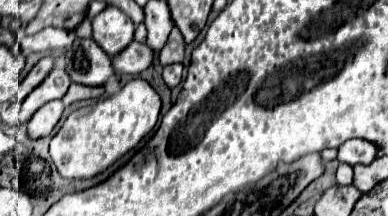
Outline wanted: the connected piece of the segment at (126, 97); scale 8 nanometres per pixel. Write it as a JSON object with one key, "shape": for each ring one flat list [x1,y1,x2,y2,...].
{"shape":[[142,78,130,80,118,94,74,110,50,140,50,156,64,178,92,178,132,150,158,122,162,100]]}

